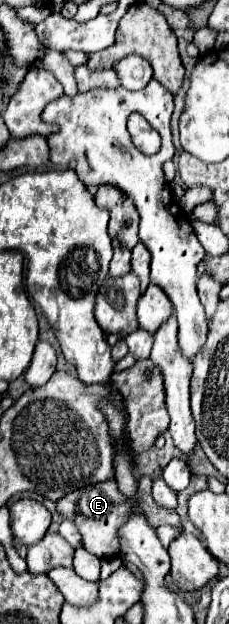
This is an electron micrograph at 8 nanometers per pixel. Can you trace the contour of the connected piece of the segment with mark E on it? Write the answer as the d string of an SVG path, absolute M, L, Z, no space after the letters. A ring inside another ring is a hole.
M113 479L105 481L105 483L95 483L95 485L87 485L83 489L77 489L65 497L61 497L57 501L57 511L67 517L73 519L75 525L81 531L83 537L83 547L97 555L99 559L103 557L113 557L119 553L119 539L117 539L117 529L129 519L129 509L131 505L127 503L127 499L119 493L117 483Z

